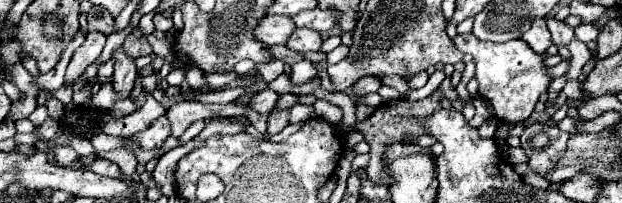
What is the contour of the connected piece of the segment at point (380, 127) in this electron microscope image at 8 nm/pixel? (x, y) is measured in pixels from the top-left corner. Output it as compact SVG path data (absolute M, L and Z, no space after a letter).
M436 89L430 97L422 99L422 101L410 101L410 99L396 99L396 101L388 101L384 105L380 105L368 119L364 121L358 121L358 131L364 133L364 139L370 143L370 163L366 167L366 175L372 183L380 183L380 185L386 185L390 187L393 182L387 168L383 163L383 153L386 149L386 145L392 145L392 143L408 143L410 137L420 137L424 135L426 131L422 129L422 121L426 117L430 117L434 111L440 111L442 105L440 101L444 99L444 93L440 89Z

